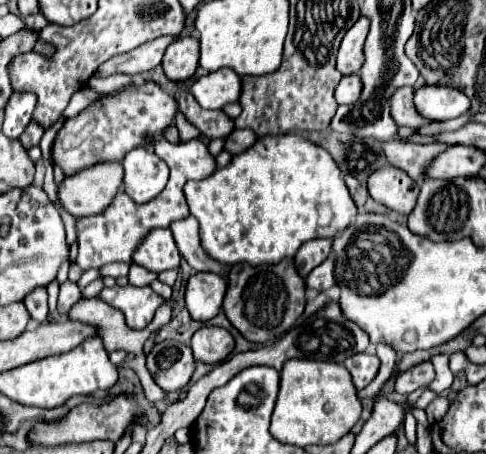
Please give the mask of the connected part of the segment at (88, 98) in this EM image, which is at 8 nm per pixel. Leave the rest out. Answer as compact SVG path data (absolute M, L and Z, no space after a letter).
M77 91L73 97L71 97L71 103L67 105L67 109L65 109L65 117L75 117L77 113L81 113L87 105L91 105L97 97L99 97L101 93L95 93L95 91Z

